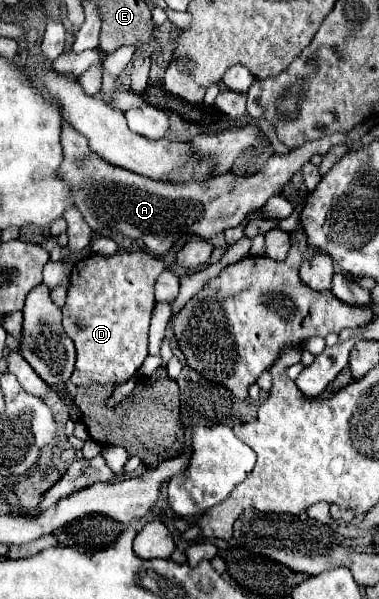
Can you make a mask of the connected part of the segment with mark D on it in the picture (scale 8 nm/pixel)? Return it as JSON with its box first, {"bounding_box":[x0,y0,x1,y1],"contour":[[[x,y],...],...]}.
{"bounding_box":[63,251,165,385],"contour":[[[119,251],[113,257],[91,255],[73,265],[67,301],[63,307],[63,329],[75,343],[77,361],[71,375],[75,385],[121,385],[135,377],[147,357],[149,325],[155,307],[155,281],[165,263],[149,253]]]}

